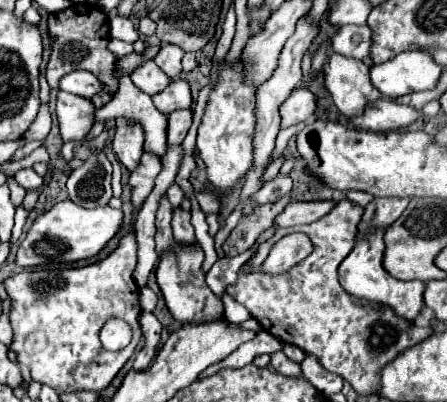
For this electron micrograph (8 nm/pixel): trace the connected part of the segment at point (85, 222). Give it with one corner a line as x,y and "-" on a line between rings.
58,201
52,209
40,213
28,229
28,235
22,239
16,265
20,267
38,267
48,263
70,263
96,255
120,229
122,211
112,207
84,209
72,201

